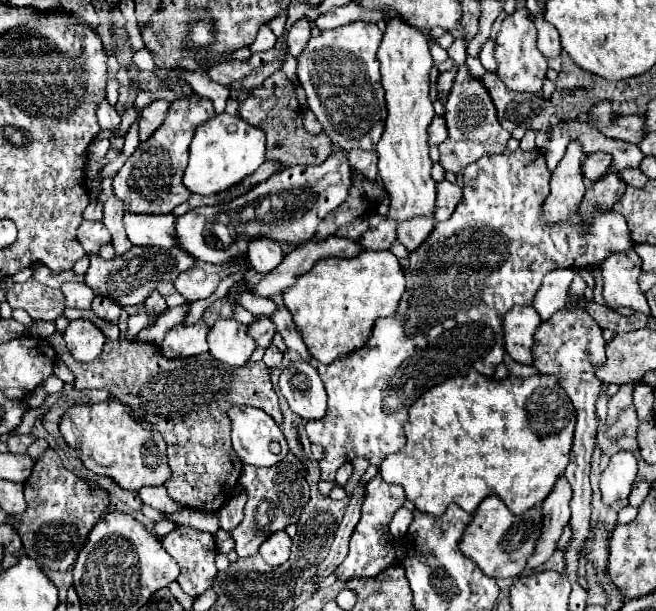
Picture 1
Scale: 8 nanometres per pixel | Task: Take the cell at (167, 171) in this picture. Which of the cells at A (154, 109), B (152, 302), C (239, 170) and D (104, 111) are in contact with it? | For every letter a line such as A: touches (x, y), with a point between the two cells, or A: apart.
A: touches (159, 126)
B: apart
C: touches (191, 142)
D: apart

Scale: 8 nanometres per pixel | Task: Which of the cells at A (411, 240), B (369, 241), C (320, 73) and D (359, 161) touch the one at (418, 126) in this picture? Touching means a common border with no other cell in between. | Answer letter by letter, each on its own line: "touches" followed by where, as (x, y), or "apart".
A: touches (415, 218)
B: touches (389, 221)
C: touches (385, 118)
D: touches (376, 164)

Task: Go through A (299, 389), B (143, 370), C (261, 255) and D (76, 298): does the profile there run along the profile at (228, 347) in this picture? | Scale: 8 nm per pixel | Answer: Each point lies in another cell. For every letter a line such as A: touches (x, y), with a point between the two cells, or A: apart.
A: apart
B: touches (224, 363)
C: apart
D: apart

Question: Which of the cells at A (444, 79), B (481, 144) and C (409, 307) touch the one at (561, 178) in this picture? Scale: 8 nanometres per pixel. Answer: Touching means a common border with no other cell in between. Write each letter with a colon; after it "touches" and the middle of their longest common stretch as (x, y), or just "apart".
A: apart
B: apart
C: touches (544, 203)

